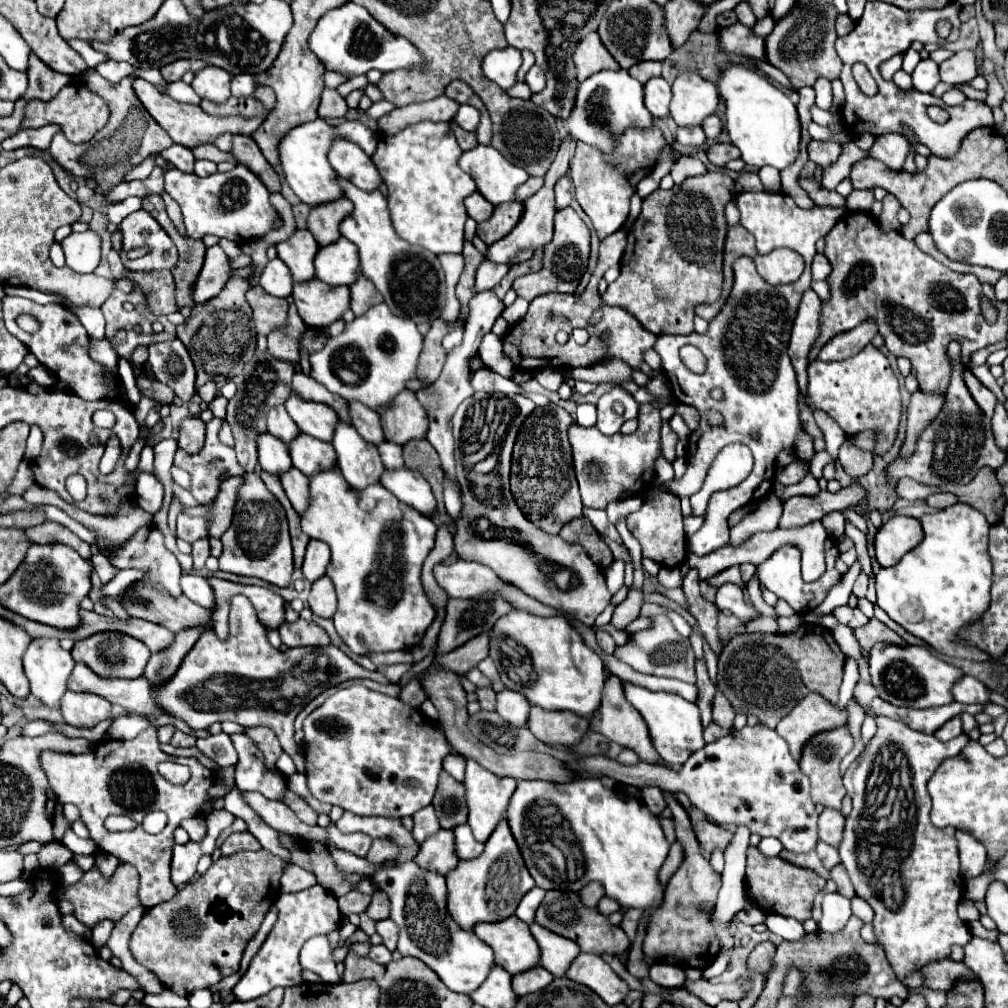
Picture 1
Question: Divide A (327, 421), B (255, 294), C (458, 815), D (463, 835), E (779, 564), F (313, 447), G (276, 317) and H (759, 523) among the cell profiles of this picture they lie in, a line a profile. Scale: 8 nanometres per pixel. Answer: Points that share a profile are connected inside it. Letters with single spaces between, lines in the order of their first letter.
A
B G
C
D
E
F
H

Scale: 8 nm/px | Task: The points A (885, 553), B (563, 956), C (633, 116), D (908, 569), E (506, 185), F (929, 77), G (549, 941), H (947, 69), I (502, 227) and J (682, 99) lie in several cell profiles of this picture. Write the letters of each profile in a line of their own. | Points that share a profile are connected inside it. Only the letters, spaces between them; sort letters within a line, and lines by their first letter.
A
B G
C
D
E
F
H
I
J

